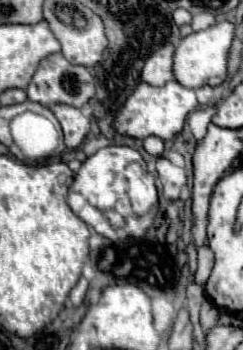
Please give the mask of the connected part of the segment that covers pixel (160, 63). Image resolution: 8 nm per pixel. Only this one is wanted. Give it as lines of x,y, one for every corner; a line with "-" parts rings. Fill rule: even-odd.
169,43
154,50
154,54
146,60
142,68
140,80
152,86
164,86
166,82
170,82
174,78
172,76
172,52
174,52
174,46

